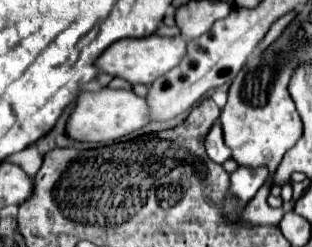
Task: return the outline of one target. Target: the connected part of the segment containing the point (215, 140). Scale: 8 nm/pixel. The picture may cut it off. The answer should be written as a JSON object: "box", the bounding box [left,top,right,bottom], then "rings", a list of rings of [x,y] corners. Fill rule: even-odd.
{"box":[206,124,230,164],"rings":[[[214,124],[212,130],[206,136],[206,154],[210,156],[210,160],[214,160],[216,164],[224,164],[230,158],[230,148],[226,148],[224,138],[222,138],[222,128],[220,124]]]}

